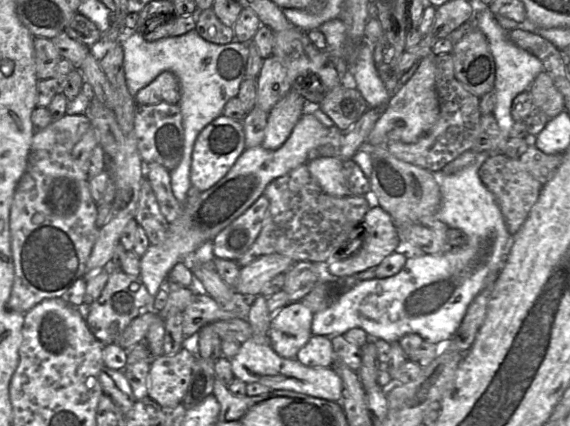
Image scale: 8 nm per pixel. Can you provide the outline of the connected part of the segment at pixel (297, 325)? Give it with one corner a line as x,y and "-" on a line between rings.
302,301
290,302
270,320
268,342
283,358
295,358
312,336
314,313

